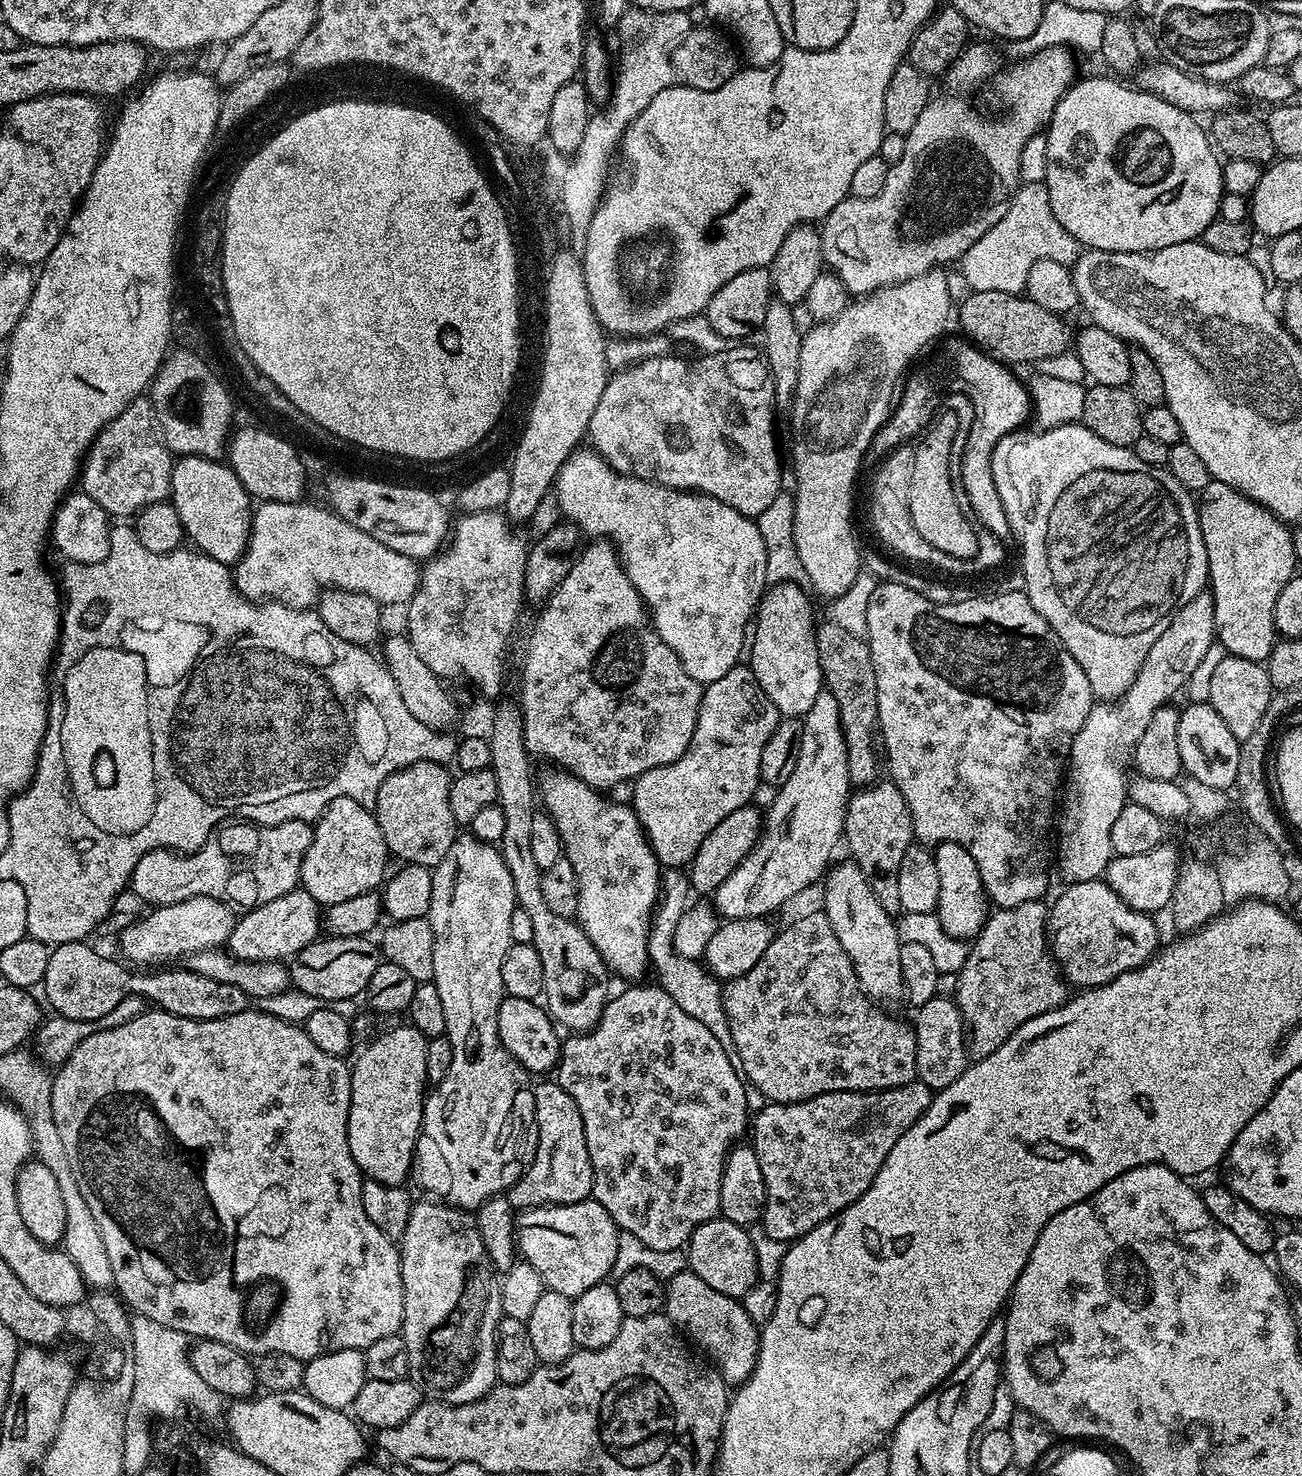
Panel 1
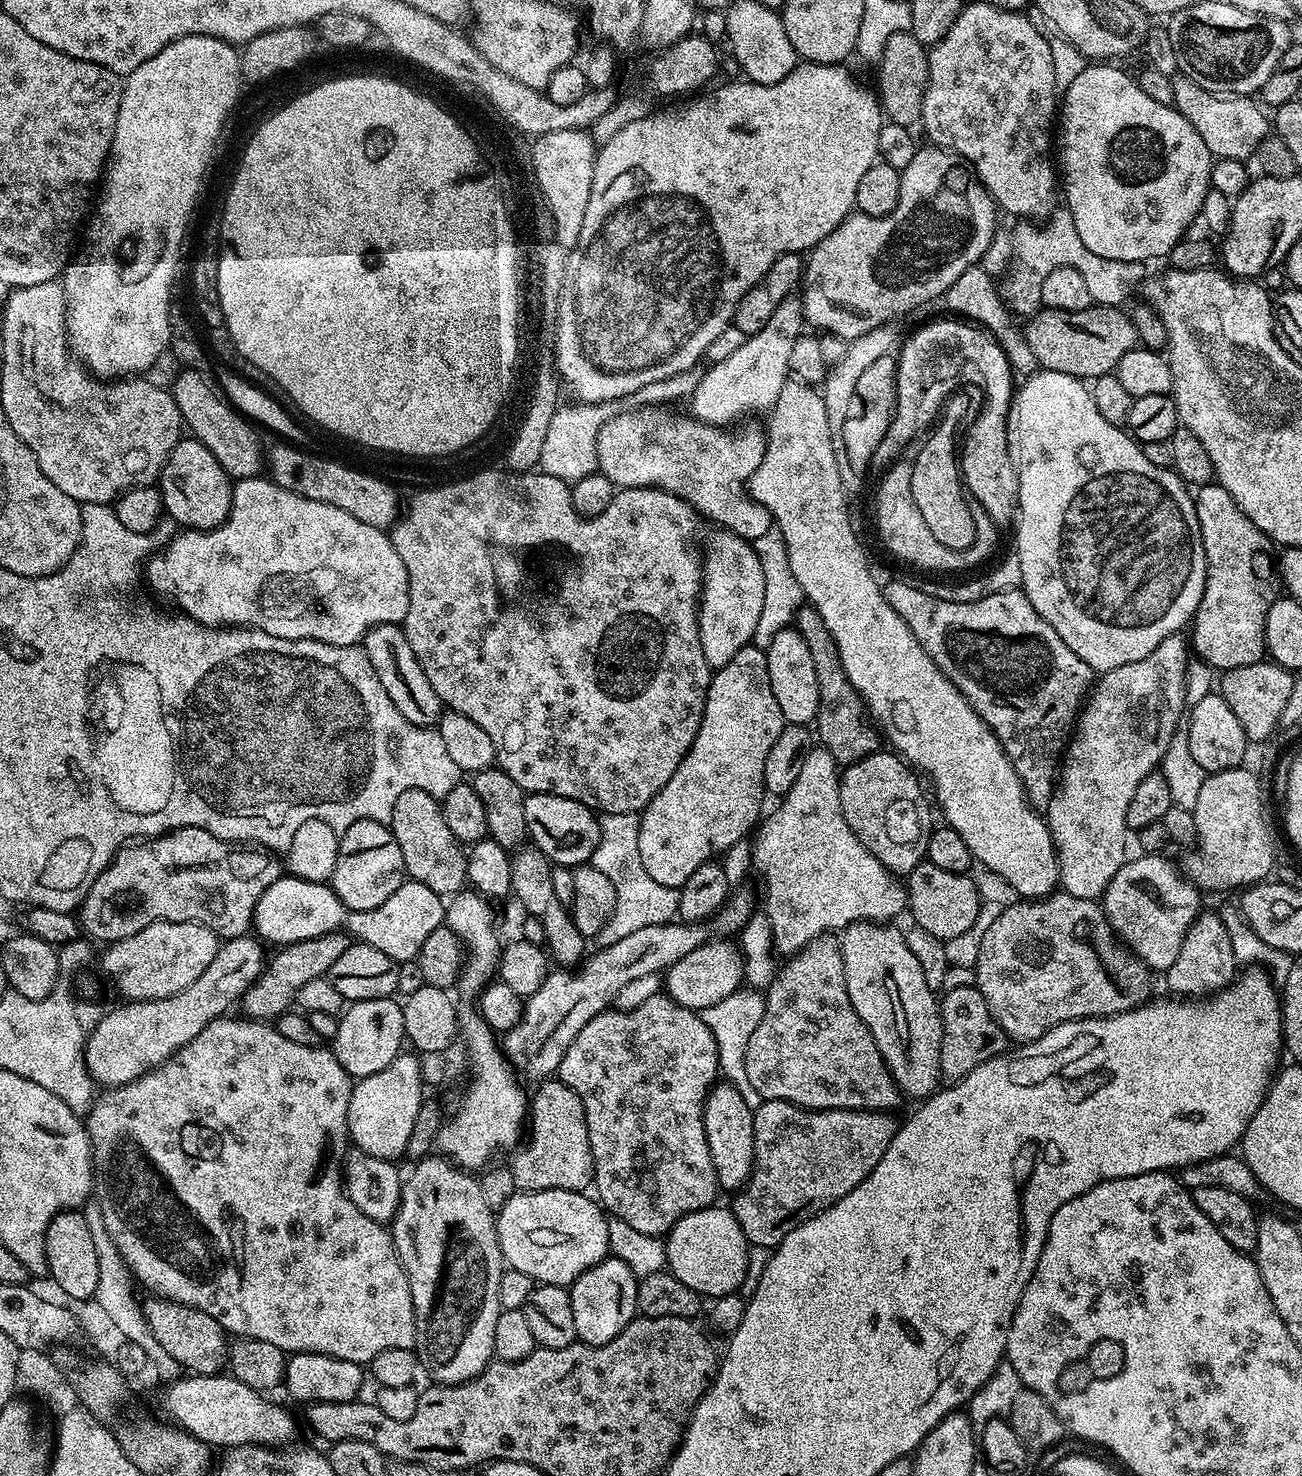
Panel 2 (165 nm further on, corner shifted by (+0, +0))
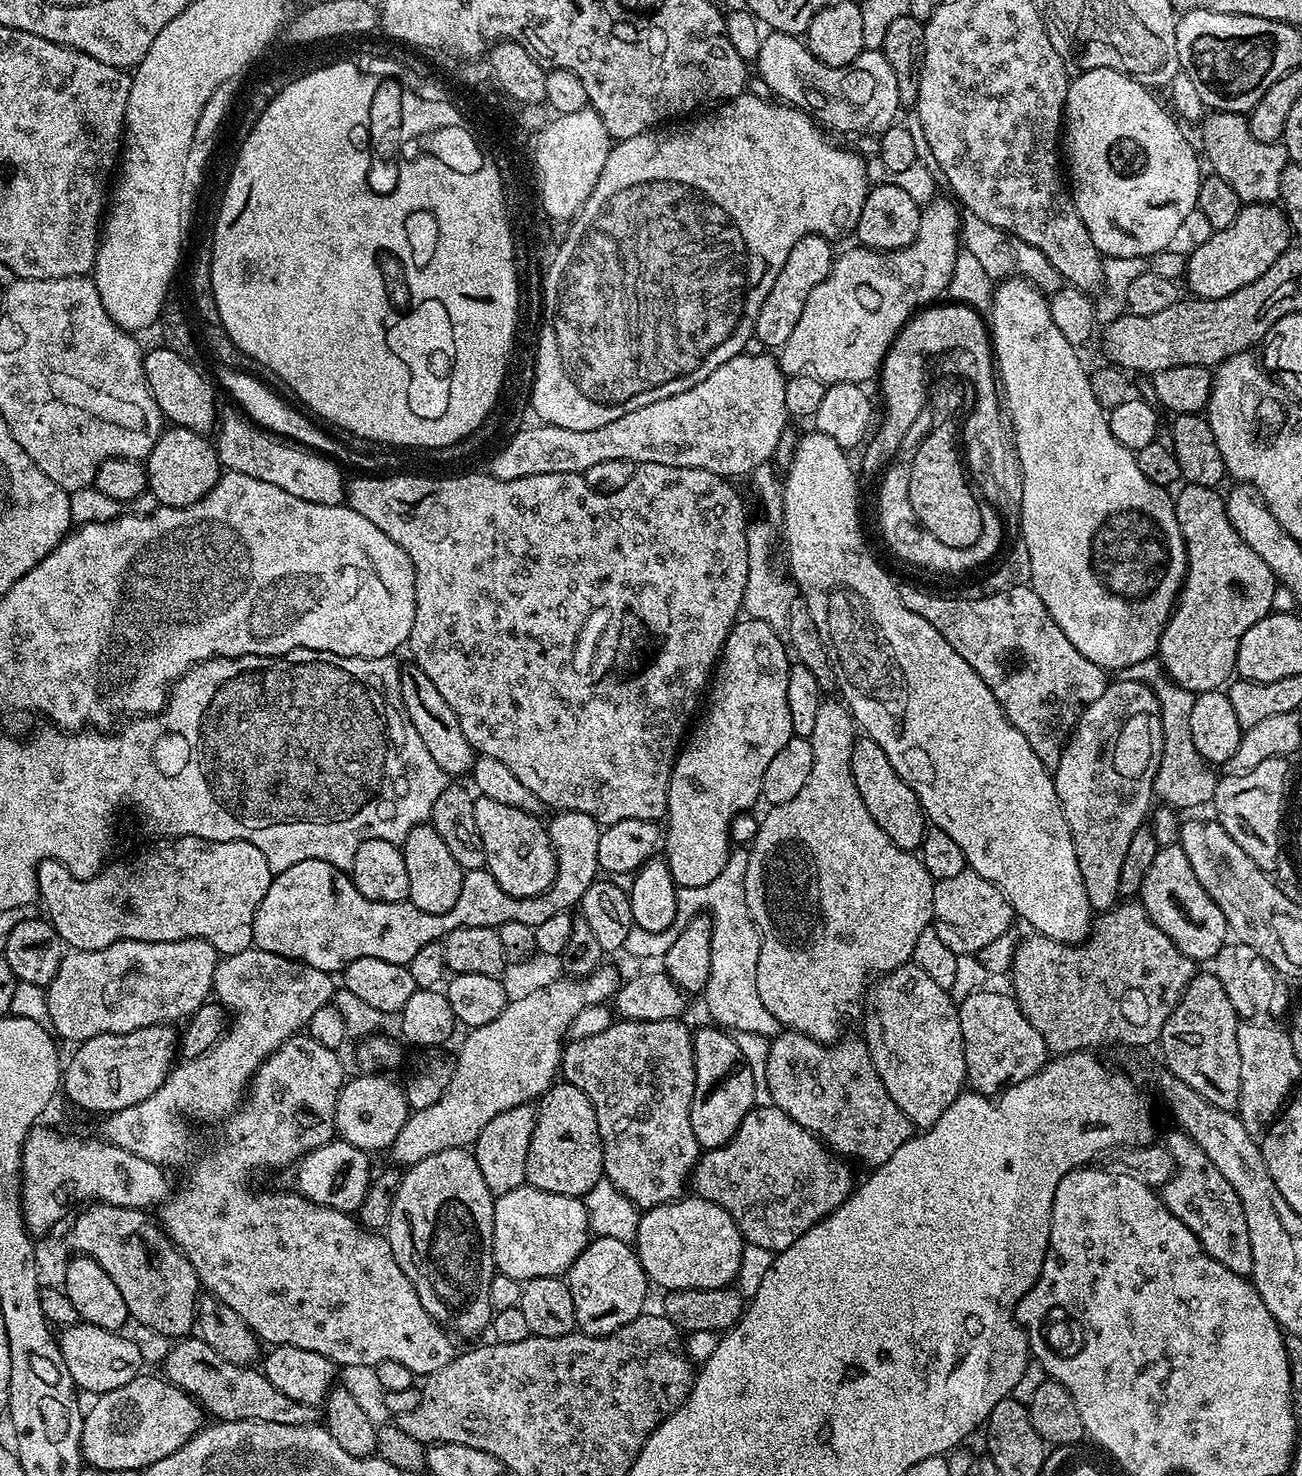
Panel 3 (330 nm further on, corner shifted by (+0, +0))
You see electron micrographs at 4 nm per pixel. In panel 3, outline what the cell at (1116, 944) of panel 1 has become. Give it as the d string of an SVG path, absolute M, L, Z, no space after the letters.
M1179 843L1160 847L1154 858L1154 866L1150 866L1150 870L1146 872L1138 900L1154 924L1193 962L1211 961L1224 944L1229 943L1226 918L1222 910L1218 910L1214 898L1206 894L1202 882L1194 878L1194 870L1190 870L1190 862Z

